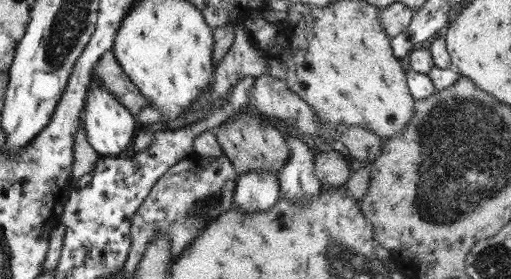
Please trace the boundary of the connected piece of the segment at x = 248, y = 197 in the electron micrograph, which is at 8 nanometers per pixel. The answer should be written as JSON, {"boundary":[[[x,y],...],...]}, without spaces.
{"boundary":[[[252,170],[240,174],[234,186],[233,204],[242,214],[266,212],[279,198],[279,182],[274,172]]]}

